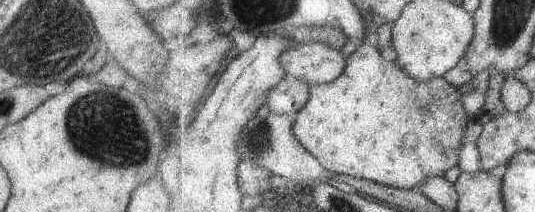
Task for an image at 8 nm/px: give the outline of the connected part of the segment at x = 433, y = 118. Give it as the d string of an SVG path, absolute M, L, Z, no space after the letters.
M366 41L357 47L356 51L347 58L348 66L345 67L344 74L332 83L322 85L310 85L311 98L301 109L297 120L294 121L294 133L297 138L321 161L321 164L328 171L335 171L351 175L357 178L372 180L376 183L389 185L398 189L415 189L420 187L426 179L430 177L443 177L443 174L458 166L460 163L460 152L464 143L468 122L471 118L467 117L463 96L458 87L449 84L443 77L436 79L418 81L412 77L401 65L394 61L387 61L383 58L381 50L371 41Z

